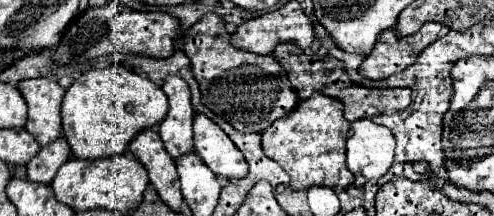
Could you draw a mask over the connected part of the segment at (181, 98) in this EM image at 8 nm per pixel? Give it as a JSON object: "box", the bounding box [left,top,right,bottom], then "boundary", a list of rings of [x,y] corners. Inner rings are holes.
{"box":[158,76,194,158],"boundary":[[[166,76],[162,90],[168,96],[168,112],[158,126],[158,134],[164,142],[166,152],[178,158],[192,152],[192,118],[194,110],[190,104],[190,88],[180,76]]]}

